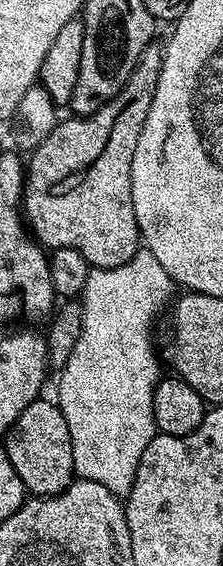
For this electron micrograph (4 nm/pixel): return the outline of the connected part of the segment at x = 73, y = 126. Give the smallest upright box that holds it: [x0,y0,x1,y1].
[21,41,165,269]

